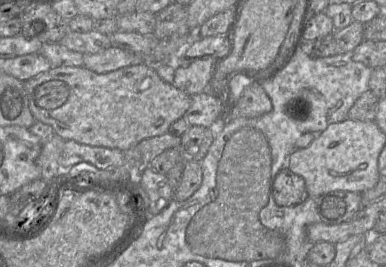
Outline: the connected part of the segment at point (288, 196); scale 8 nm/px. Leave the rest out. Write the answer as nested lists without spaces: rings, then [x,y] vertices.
[[[283,168],[276,175],[272,192],[275,203],[282,207],[297,205],[309,197],[304,179],[289,168]]]

